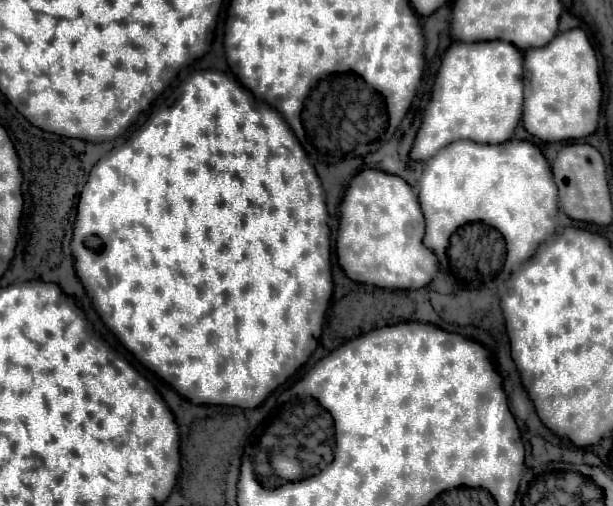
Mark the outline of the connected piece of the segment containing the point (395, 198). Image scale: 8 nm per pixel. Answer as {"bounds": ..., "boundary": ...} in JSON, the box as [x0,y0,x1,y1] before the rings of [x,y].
{"bounds":[337,170,437,290],"boundary":[[[361,170],[343,196],[343,220],[339,220],[337,258],[345,274],[357,282],[417,290],[437,274],[433,250],[423,246],[425,220],[413,188],[399,176],[381,170]]]}

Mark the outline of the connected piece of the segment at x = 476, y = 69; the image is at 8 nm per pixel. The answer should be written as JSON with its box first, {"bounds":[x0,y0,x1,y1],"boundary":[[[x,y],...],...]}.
{"bounds":[411,40,523,160],"boundary":[[[503,40],[453,42],[447,58],[441,64],[441,70],[437,72],[433,96],[425,110],[423,124],[417,132],[411,158],[427,160],[433,154],[437,154],[443,146],[459,138],[471,138],[475,142],[507,142],[513,138],[521,114],[523,114],[523,50]]]}

